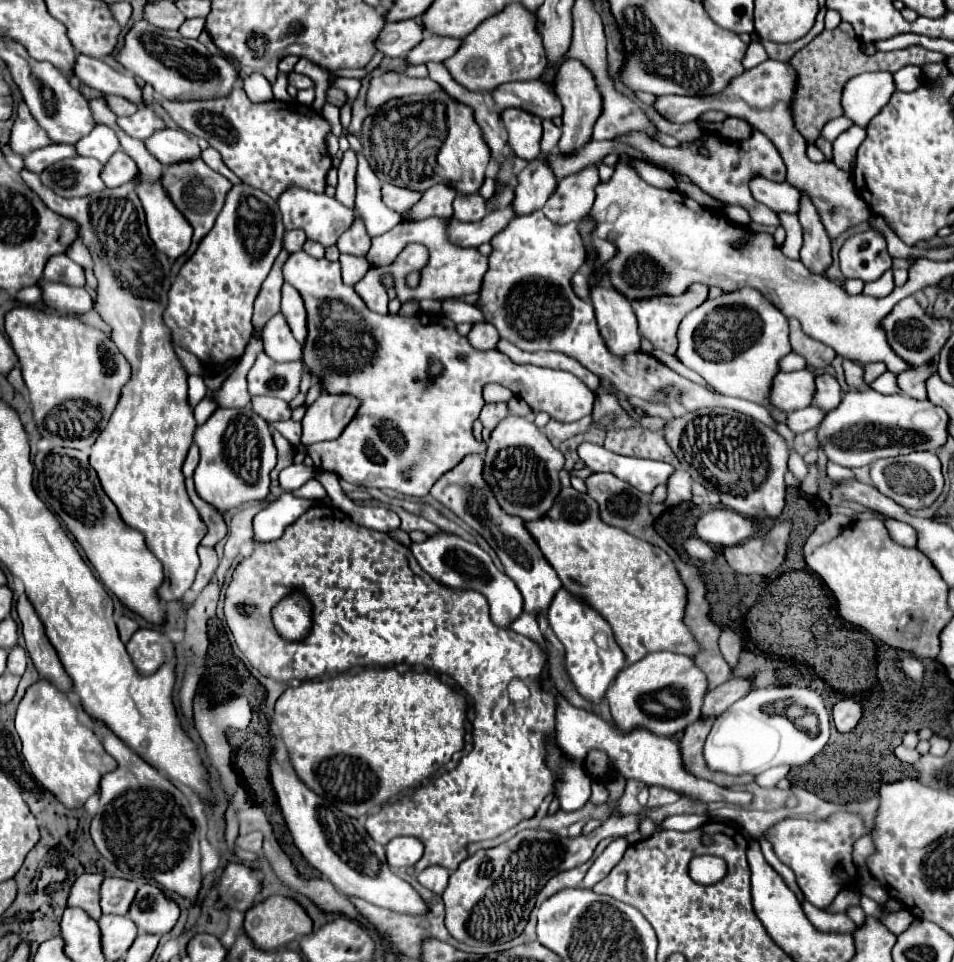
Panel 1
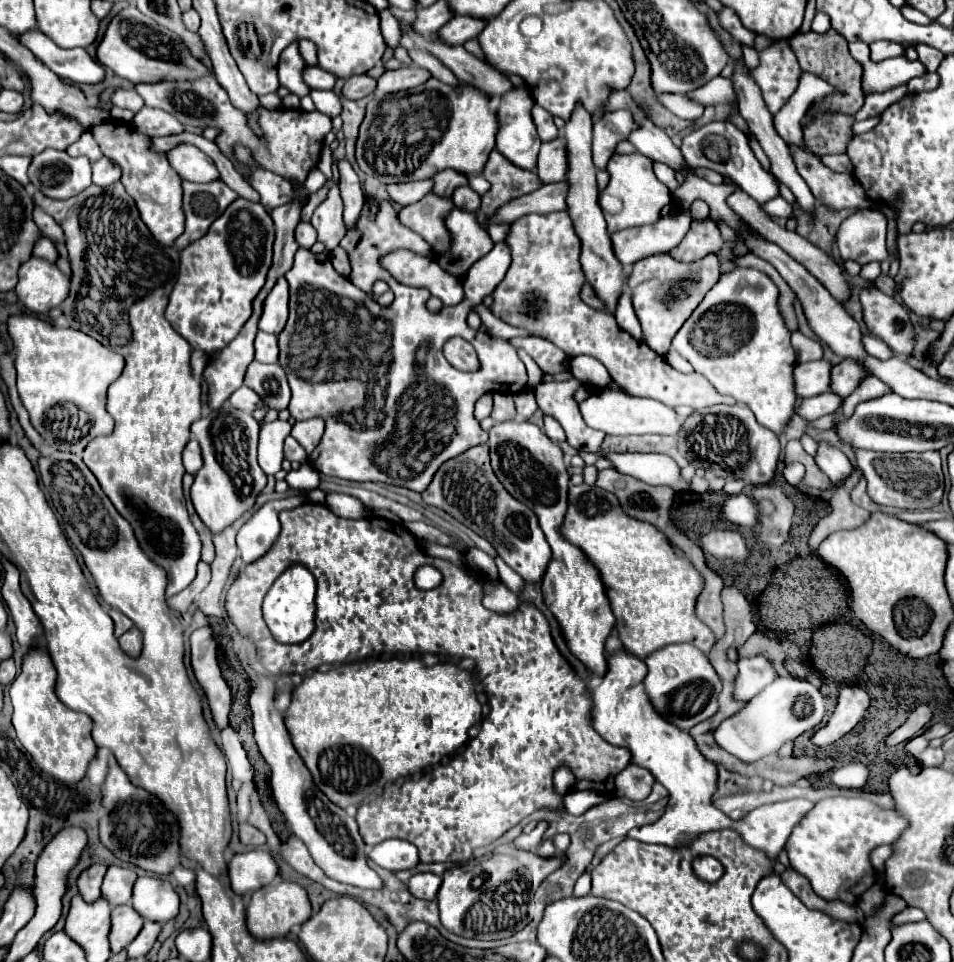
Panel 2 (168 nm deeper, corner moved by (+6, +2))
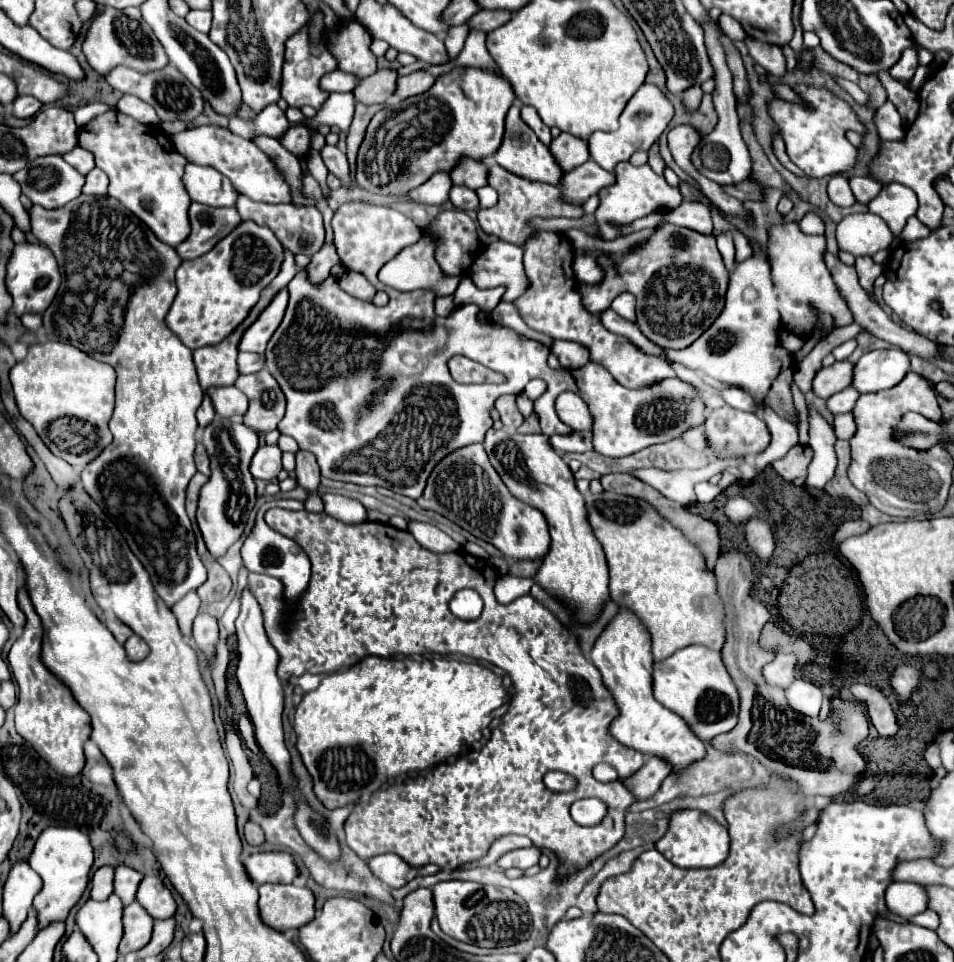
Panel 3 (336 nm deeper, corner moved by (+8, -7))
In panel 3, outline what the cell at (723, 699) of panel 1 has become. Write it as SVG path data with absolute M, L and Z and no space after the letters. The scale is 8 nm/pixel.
M776 654L774 660L762 668L764 682L770 686L786 688L794 680L794 666L796 658L792 654Z

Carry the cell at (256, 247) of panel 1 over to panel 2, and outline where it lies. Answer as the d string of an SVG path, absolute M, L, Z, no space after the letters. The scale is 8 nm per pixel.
M238 197L210 227L210 231L190 243L180 253L180 273L178 281L170 293L170 303L166 307L166 319L170 325L192 345L208 355L226 347L242 325L252 315L252 301L266 283L266 273L272 265L272 243L274 243L274 223L272 217L260 203L250 203Z

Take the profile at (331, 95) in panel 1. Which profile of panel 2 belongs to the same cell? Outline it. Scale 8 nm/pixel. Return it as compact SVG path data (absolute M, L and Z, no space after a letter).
M354 75L350 79L346 79L342 95L346 99L362 99L368 97L370 93L374 93L376 89L376 79L368 77L368 75Z

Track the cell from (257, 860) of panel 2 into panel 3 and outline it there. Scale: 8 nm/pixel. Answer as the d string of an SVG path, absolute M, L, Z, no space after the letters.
M284 852L252 854L244 860L244 868L246 868L248 878L256 886L262 886L266 882L290 884L296 878L296 864L292 856Z

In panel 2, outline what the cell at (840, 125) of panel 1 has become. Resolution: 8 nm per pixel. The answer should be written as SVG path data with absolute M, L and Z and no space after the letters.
M898 85L898 87L894 87L894 89L890 89L890 91L884 91L884 93L870 93L870 95L866 97L864 107L854 115L856 121L862 121L862 119L866 119L866 117L880 115L886 107L890 107L892 103L896 103L898 99L902 99L906 93L908 93L906 85Z

